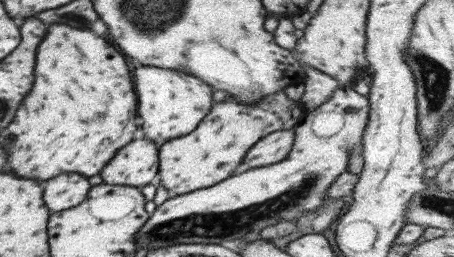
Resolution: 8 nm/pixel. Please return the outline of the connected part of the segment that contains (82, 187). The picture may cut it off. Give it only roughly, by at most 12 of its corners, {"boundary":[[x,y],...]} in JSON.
{"boundary":[[78,174],[46,182],[44,206],[60,212],[78,206],[90,187]]}

